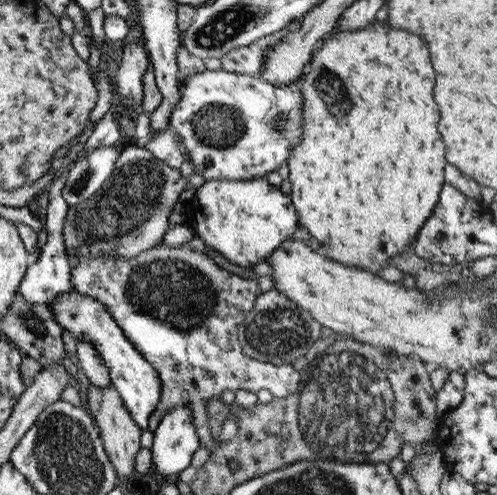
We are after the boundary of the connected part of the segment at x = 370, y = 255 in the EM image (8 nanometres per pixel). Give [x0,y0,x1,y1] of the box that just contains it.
[287,22,443,271]

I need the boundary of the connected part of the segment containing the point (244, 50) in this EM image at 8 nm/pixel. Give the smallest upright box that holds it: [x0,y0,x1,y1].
[220,19,301,76]

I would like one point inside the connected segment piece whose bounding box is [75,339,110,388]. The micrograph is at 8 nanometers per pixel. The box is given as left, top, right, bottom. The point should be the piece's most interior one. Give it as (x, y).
(93, 368)

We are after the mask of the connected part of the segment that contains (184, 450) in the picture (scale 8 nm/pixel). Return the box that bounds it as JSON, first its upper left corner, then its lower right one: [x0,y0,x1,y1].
[150,403,199,477]

